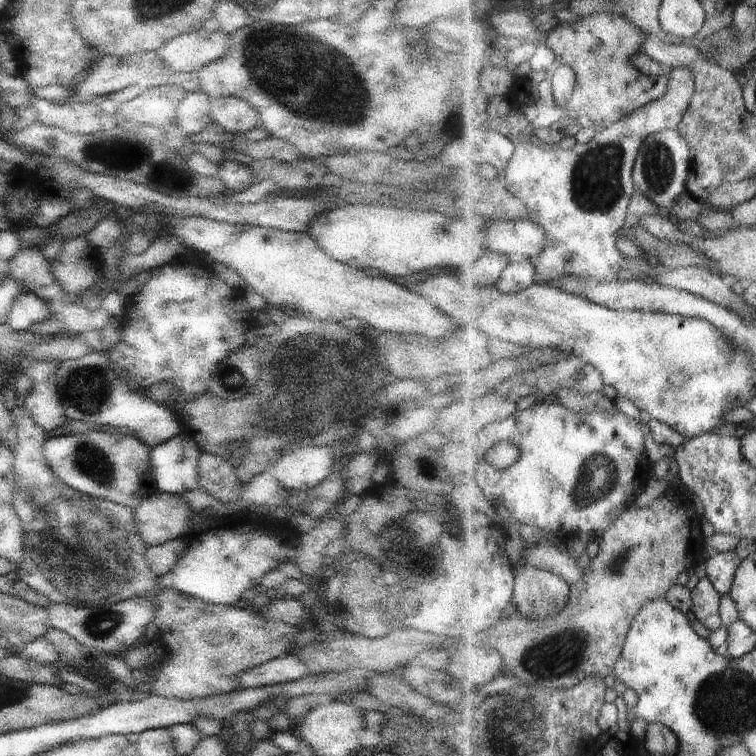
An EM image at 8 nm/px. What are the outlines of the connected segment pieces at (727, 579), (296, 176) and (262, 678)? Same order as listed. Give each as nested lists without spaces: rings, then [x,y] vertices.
[[[724,551],[706,562],[708,577],[723,595],[731,592],[736,573],[742,563],[743,560],[736,551]]]
[[[304,156],[293,161],[281,161],[277,158],[255,159],[249,167],[254,176],[261,180],[273,178],[286,191],[320,188],[324,176],[330,171],[322,159]]]
[[[288,654],[286,658],[276,657],[275,659],[260,663],[252,668],[247,668],[237,681],[240,687],[244,689],[253,689],[297,681],[306,675],[308,675],[308,666],[300,661],[298,657]]]

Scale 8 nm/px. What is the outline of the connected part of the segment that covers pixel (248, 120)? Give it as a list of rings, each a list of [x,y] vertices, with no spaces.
[[[223,96],[211,100],[213,122],[227,132],[250,132],[262,126],[260,113],[243,98]]]

